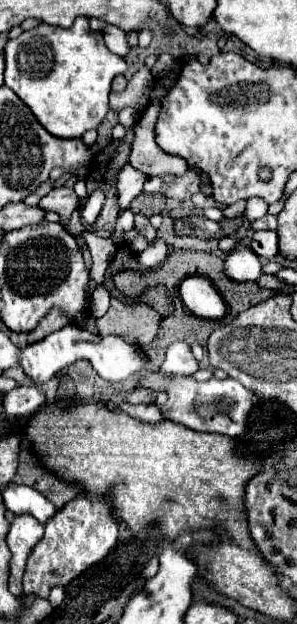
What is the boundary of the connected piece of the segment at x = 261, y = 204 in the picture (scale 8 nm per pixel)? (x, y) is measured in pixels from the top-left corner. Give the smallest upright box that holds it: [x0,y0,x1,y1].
[244,197,268,221]

